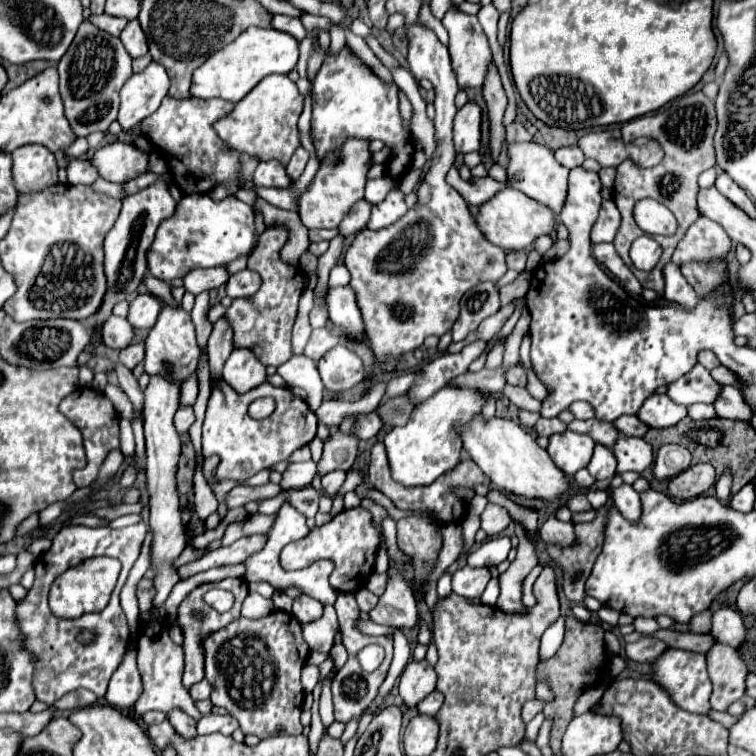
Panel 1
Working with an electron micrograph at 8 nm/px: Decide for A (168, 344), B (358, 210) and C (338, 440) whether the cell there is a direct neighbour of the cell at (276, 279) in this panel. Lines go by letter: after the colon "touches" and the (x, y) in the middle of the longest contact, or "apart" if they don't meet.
A: apart
B: apart
C: apart

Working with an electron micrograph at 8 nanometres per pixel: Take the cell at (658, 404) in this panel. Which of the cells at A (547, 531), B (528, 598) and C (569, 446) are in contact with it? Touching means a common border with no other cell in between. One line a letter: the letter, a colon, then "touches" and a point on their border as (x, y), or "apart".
A: apart
B: apart
C: apart

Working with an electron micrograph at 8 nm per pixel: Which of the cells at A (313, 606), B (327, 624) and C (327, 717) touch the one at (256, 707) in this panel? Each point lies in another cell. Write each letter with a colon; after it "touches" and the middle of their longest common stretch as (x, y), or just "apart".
A: touches (296, 617)
B: touches (304, 639)
C: apart

